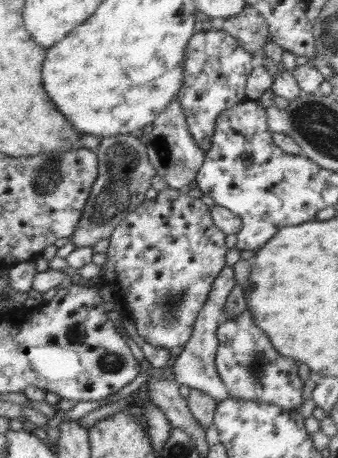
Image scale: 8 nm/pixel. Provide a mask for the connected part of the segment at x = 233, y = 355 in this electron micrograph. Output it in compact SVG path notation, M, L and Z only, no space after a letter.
M245 310L231 320L221 321L216 333L218 339L216 370L225 384L229 398L235 401L243 399L243 401L269 403L293 410L303 405L305 382L299 376L299 363L275 350L269 336L255 324L251 310Z

